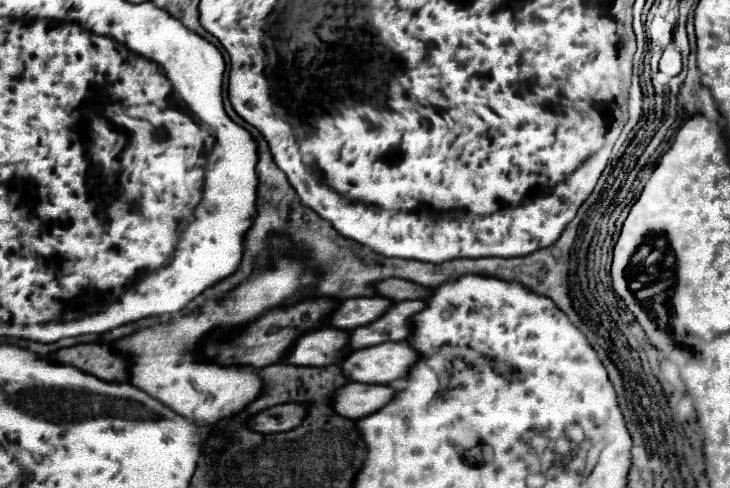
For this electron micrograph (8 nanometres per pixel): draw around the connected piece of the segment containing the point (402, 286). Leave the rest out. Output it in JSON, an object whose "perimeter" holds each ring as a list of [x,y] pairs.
{"perimeter":[[[390,278],[390,280],[382,280],[376,284],[378,294],[394,300],[394,302],[402,302],[402,300],[416,300],[416,298],[428,298],[432,294],[430,288],[420,288],[418,284],[412,284],[408,280],[400,280],[400,278]]]}

